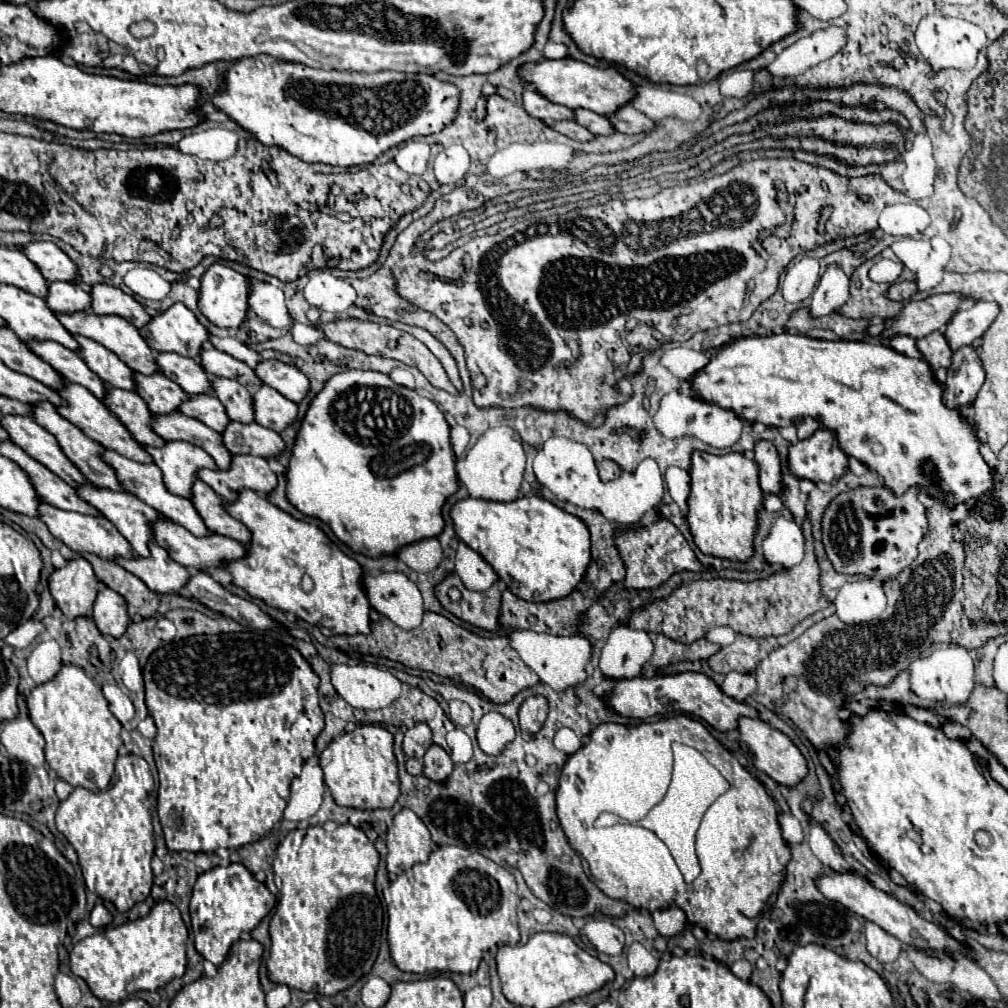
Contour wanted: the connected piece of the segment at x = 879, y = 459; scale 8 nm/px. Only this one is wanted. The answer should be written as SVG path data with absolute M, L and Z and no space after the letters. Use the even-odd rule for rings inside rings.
M785 331L771 337L743 337L733 345L725 345L691 385L701 393L703 401L733 409L739 417L753 423L761 421L769 427L787 427L805 417L817 419L821 425L835 431L839 447L847 455L877 471L879 477L883 477L885 487L895 495L903 495L907 489L917 487L919 493L933 497L951 509L975 499L977 503L973 509L987 521L1003 517L1001 503L995 497L995 471L981 455L981 441L977 439L973 425L959 409L943 405L943 387L921 359L901 357L901 353L881 343L825 341Z

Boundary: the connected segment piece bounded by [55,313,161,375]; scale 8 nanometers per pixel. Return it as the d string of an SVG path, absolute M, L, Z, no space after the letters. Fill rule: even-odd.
M55 313L59 317L59 321L63 323L63 327L69 331L69 333L75 333L75 335L83 335L83 337L89 337L93 341L99 341L101 345L105 345L107 349L111 349L121 361L125 361L131 369L143 373L143 375L155 375L159 373L159 365L155 361L155 353L151 351L151 347L147 345L147 341L141 337L139 329L135 325L131 325L127 319L123 317L99 317L95 313L73 313L73 315L63 315L63 313Z

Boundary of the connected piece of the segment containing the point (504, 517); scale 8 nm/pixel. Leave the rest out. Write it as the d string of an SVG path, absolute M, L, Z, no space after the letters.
M521 497L511 503L463 499L451 509L455 533L477 551L519 599L547 603L565 599L585 577L591 563L591 535L583 519L543 497Z

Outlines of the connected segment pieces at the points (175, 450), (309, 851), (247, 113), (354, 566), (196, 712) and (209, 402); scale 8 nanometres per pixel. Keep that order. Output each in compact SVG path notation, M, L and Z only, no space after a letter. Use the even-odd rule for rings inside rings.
M169 441L165 447L145 447L151 453L155 465L163 471L163 481L173 495L191 499L193 483L201 469L219 469L209 453L185 443Z
M313 825L287 833L273 861L279 903L269 923L269 981L299 991L335 995L371 971L383 925L375 893L377 863L379 855L373 843L353 825L339 825L333 831Z
M269 55L239 59L227 73L225 85L213 95L213 105L227 113L241 127L251 131L261 143L277 145L307 163L329 163L339 167L373 163L387 149L417 135L433 135L453 123L459 109L461 89L427 73L359 73L323 71L303 63L291 63Z
M255 491L239 493L237 501L225 507L237 521L245 523L253 535L247 557L223 565L223 569L233 573L235 585L243 587L251 597L263 599L267 605L289 611L335 635L371 633L371 603L363 587L361 565L347 557L317 525L291 517ZM305 573L315 583L309 593L301 589L301 577Z
M253 631L245 633L227 633L227 635L197 635L187 637L183 641L165 645L157 649L145 669L145 703L155 719L157 725L157 737L153 739L153 757L159 771L159 821L165 831L165 843L171 851L193 851L193 853L211 853L217 849L237 849L241 845L259 841L265 833L273 829L275 823L281 821L283 809L289 801L289 789L291 781L301 773L303 763L315 753L315 737L323 729L323 711L319 707L319 677L313 673L313 669L307 665L307 661L301 657L301 653L287 645L285 641L273 637L273 635L259 635Z
M215 395L189 397L189 401L179 407L179 411L185 413L187 417L199 419L201 423L205 423L207 427L211 427L211 429L215 429L219 433L223 433L227 429L227 425L231 423L223 403Z

